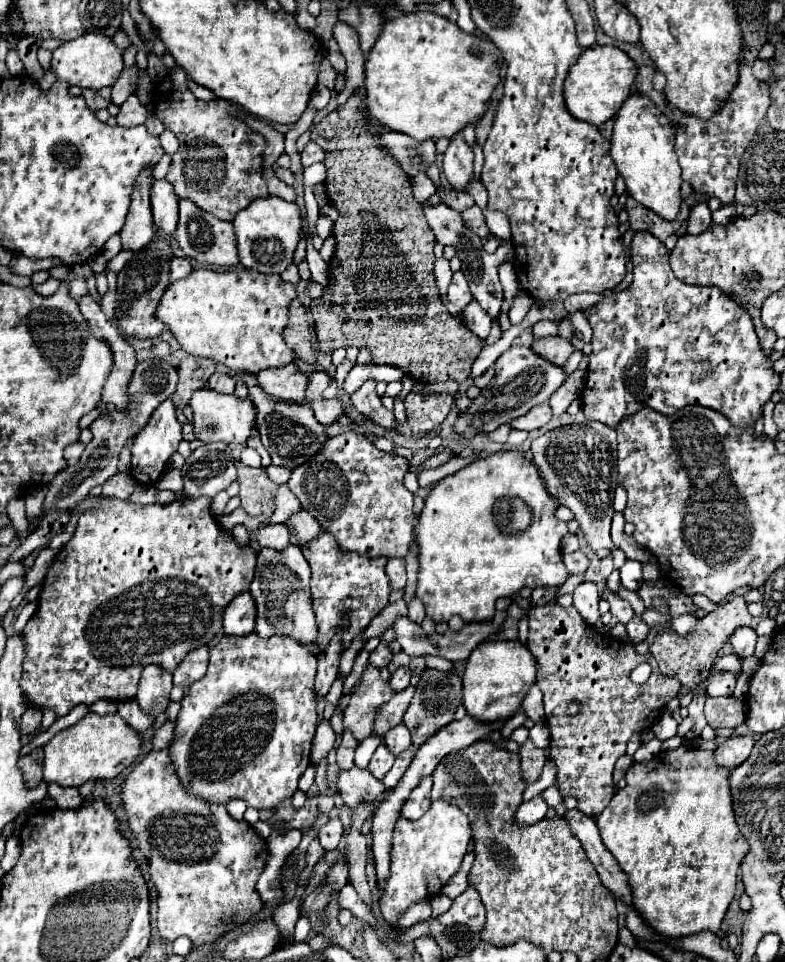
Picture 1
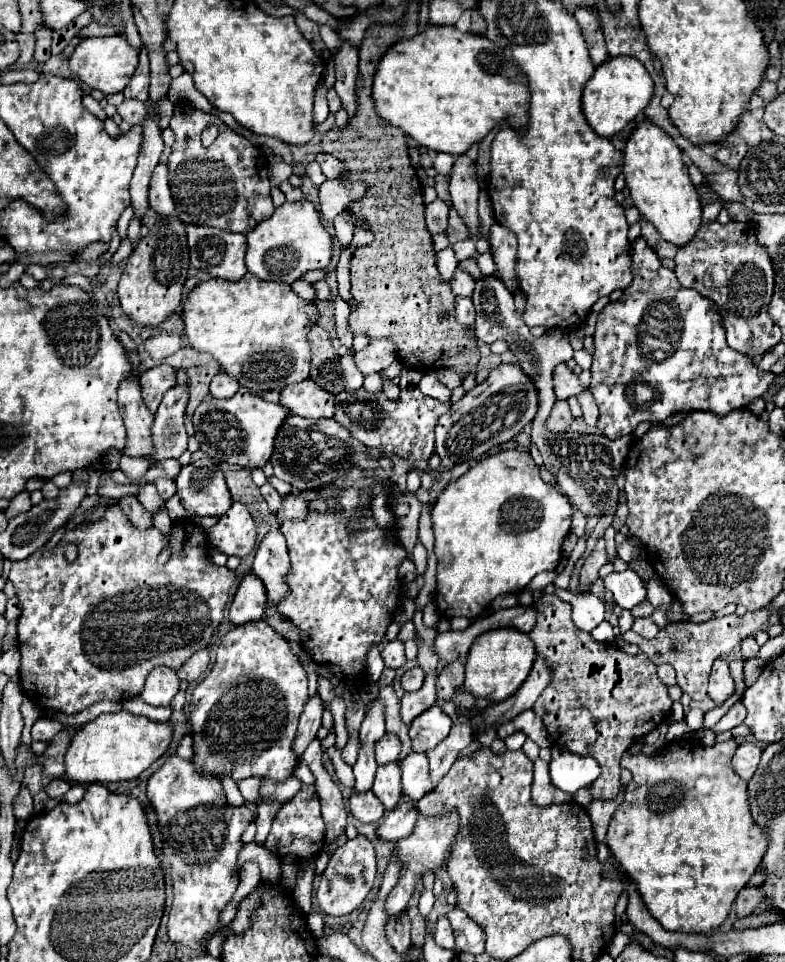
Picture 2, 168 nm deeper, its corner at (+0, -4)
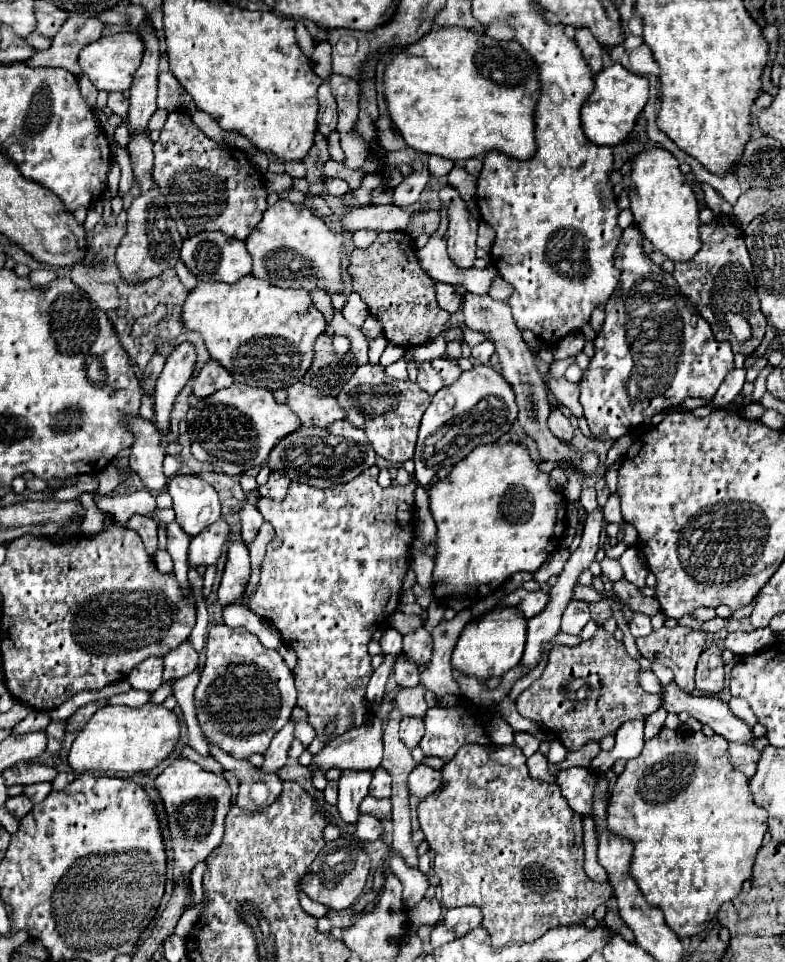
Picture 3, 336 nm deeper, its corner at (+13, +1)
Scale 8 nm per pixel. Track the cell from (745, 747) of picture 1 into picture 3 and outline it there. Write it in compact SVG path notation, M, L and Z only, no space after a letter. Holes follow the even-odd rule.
M731 743L729 745L729 755L731 755L731 763L733 763L735 769L739 769L741 773L745 773L749 779L755 775L761 751L757 751L753 745Z

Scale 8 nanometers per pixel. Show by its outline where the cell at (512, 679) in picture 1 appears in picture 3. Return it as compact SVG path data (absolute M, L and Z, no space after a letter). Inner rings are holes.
M503 607L503 609L493 609L473 621L467 623L467 627L463 629L455 649L453 649L453 667L463 673L463 675L471 675L477 679L487 679L493 675L503 675L505 671L513 669L523 655L525 649L525 639L527 639L527 621L521 615L521 611L517 611L517 607Z

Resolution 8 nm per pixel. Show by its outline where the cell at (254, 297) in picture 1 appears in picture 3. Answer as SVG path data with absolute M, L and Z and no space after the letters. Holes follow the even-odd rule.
M247 275L233 285L217 281L199 283L189 293L189 299L183 305L183 323L187 329L197 331L205 337L205 345L211 353L211 359L219 361L237 383L247 383L249 387L265 387L269 391L287 389L293 383L301 381L313 361L313 343L317 335L325 333L327 325L307 291L281 289L253 275Z

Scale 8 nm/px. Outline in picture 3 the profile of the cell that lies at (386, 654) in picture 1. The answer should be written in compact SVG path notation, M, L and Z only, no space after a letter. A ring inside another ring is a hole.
M387 629L381 637L381 649L383 649L383 655L399 655L403 651L401 647L401 641L403 641L403 635L395 629Z

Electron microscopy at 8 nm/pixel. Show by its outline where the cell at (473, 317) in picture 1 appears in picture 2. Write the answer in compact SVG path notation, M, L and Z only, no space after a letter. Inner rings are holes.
M458 298L456 300L456 320L464 326L472 326L476 320L476 312L474 312L474 304L470 298Z

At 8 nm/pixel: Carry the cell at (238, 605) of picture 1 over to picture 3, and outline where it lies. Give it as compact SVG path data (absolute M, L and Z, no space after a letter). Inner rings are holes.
M237 539L227 549L227 563L225 563L223 579L219 585L219 603L229 605L241 599L241 593L245 591L249 575L251 575L249 547Z

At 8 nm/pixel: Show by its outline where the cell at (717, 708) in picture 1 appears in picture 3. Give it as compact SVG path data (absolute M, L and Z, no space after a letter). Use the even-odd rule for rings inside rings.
M733 697L733 699L729 701L729 709L731 709L737 717L741 717L745 723L755 725L757 719L755 719L755 715L753 715L749 703L745 703L745 699L741 699L741 697Z

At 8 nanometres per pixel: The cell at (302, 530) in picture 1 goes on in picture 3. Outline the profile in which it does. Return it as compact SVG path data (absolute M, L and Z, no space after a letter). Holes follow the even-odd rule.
M273 471L269 475L269 481L265 485L259 487L259 493L263 497L269 497L269 499L283 499L287 495L287 487L289 487L289 479L285 479L285 475Z

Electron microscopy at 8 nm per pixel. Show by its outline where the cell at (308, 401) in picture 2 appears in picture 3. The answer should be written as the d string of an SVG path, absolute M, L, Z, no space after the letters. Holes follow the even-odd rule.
M295 383L287 391L287 407L301 417L301 423L305 427L329 427L331 423L347 417L335 397L321 395L313 387Z

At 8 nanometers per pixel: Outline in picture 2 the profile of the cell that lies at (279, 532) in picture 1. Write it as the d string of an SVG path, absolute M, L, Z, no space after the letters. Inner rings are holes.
M234 502L230 512L218 520L218 524L206 530L210 546L222 550L228 556L248 556L256 548L256 526L250 512Z

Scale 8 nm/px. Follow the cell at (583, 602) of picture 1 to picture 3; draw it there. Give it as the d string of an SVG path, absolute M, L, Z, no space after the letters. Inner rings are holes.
M571 601L569 607L563 613L561 631L563 633L571 633L571 635L579 635L589 619L591 619L589 605L585 601Z

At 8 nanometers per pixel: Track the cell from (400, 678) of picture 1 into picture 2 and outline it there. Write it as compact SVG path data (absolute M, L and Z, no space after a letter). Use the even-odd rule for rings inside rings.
M420 666L406 670L404 676L400 678L400 684L406 692L416 692L422 686L422 682L424 682L424 670Z

